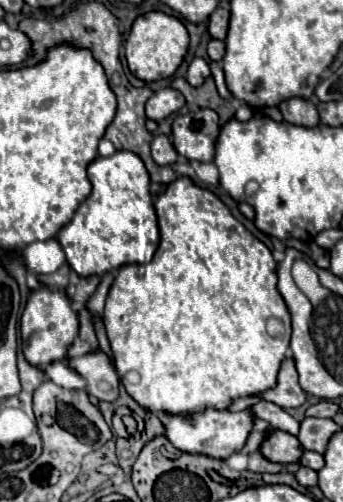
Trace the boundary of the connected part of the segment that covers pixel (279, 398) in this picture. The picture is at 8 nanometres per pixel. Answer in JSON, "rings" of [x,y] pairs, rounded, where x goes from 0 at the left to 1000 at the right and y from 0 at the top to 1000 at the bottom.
{"rings":[[[854,713],[825,717],[813,745],[808,745],[808,769],[755,785],[755,793],[784,797],[784,801],[796,801],[796,805],[808,805],[831,817],[866,813],[889,801],[895,785],[866,761],[866,737],[860,737],[860,725],[854,725]]]}

